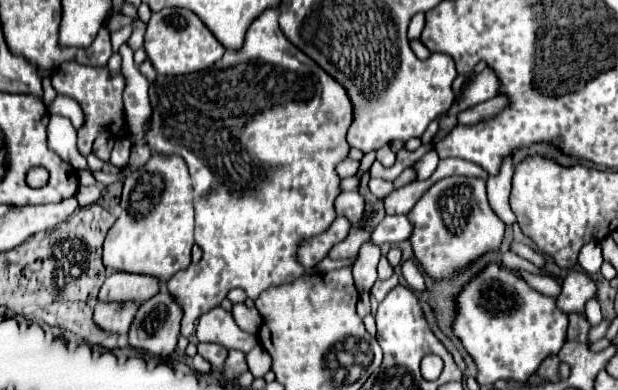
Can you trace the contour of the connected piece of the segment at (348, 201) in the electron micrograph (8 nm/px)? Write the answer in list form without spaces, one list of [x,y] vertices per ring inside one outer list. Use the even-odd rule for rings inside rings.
[[[342,192],[336,202],[338,216],[346,216],[352,224],[356,224],[364,214],[364,196],[360,192]]]

